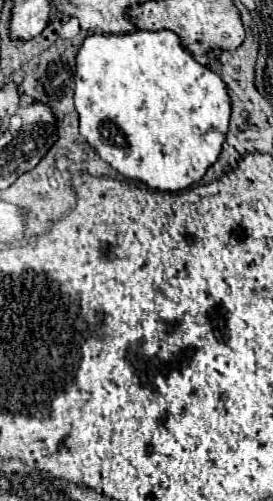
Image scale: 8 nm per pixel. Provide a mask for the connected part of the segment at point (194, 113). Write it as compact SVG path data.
M135 31L129 35L89 35L79 53L77 53L77 71L75 71L75 97L77 97L77 113L79 113L79 123L81 123L81 135L87 139L91 147L99 153L103 161L107 161L113 169L117 169L121 175L127 179L137 179L147 183L151 189L159 191L183 191L191 187L193 183L199 183L207 169L217 161L223 143L229 133L229 117L231 117L231 97L227 91L225 81L217 77L209 67L199 65L193 55L181 45L179 37L173 31Z

